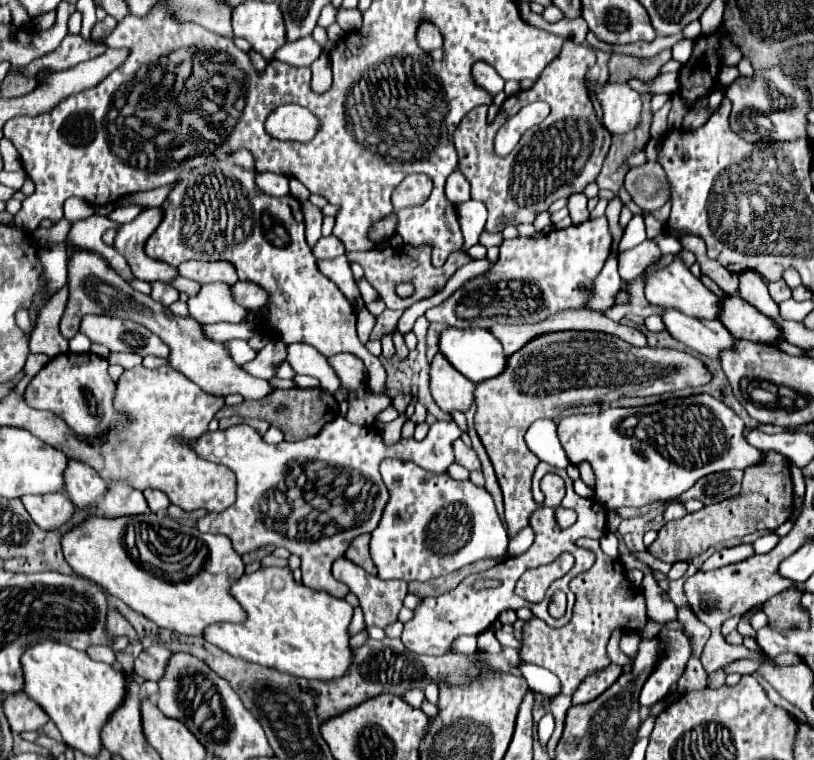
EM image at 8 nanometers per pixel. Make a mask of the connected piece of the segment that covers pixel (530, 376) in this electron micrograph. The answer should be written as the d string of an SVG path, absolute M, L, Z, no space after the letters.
M564 331L542 335L542 339L534 339L534 343L514 353L502 377L478 383L474 391L478 405L474 427L504 495L508 535L512 537L528 525L536 505L532 499L532 475L540 459L524 443L524 433L536 419L554 419L558 411L576 405L606 403L636 395L660 395L684 387L700 387L710 381L712 373L692 353L664 347L640 349L606 333Z

